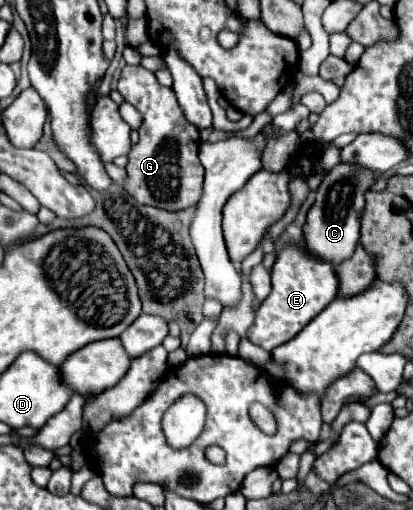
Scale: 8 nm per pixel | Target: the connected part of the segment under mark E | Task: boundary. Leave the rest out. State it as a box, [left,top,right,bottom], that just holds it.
[248,245,338,351]

